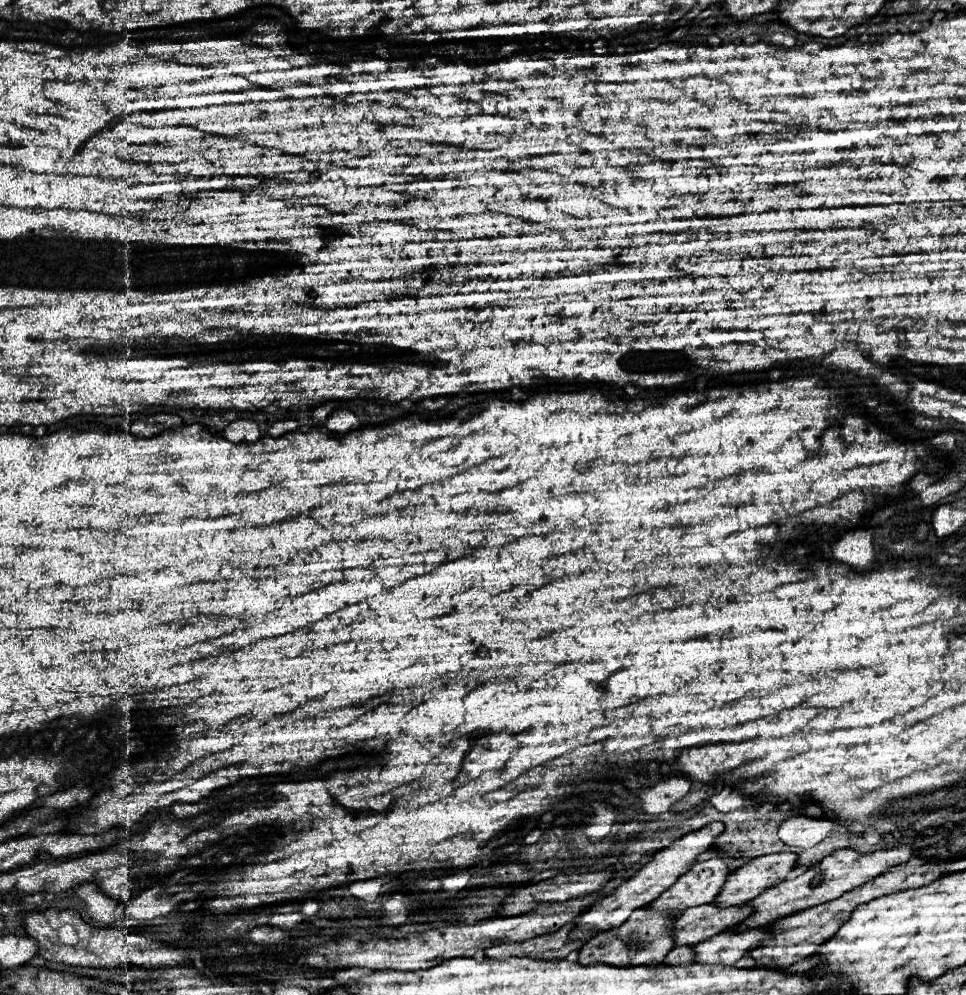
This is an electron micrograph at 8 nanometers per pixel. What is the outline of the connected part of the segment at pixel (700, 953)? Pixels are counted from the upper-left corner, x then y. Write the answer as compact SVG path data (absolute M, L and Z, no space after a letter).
M767 929L725 931L723 935L715 935L715 939L707 939L693 947L695 963L719 963L721 961L723 965L735 965L767 935L769 935Z

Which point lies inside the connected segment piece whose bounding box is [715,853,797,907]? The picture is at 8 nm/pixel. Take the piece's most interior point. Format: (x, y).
(755, 876)

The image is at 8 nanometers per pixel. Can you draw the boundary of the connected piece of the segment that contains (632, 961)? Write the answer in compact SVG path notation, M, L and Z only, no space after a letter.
M643 907L643 909L635 911L631 915L631 919L627 919L621 927L599 933L591 941L587 941L579 949L579 963L583 963L583 965L607 963L607 965L615 965L615 967L661 965L665 955L673 949L671 947L671 935L667 935L667 931L671 931L671 923L673 923L673 919L669 915L659 913L659 911L651 911L649 907Z

